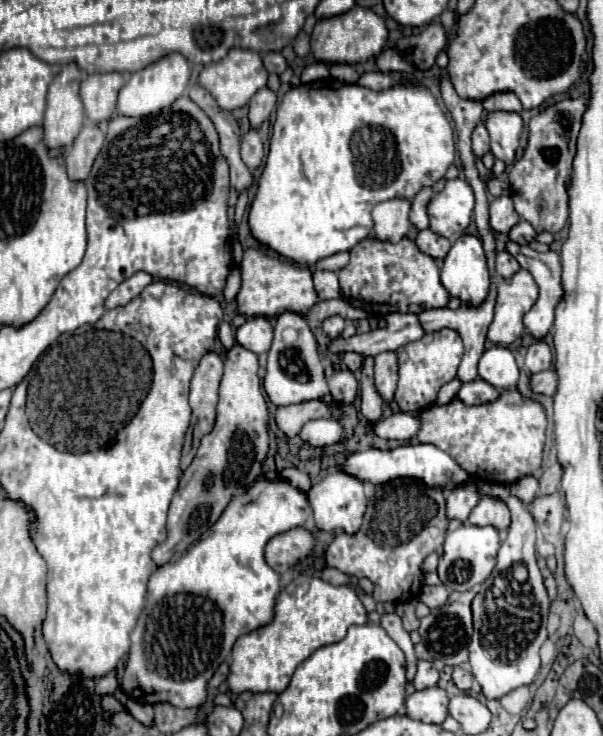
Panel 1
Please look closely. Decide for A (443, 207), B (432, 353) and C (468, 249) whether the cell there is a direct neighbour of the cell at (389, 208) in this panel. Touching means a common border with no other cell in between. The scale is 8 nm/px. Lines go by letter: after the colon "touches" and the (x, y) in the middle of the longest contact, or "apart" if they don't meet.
A: apart
B: apart
C: apart

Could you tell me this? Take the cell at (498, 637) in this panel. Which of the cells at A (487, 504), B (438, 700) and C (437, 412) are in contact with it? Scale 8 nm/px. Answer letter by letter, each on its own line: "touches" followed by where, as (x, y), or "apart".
A: touches (506, 505)
B: apart
C: touches (494, 483)

